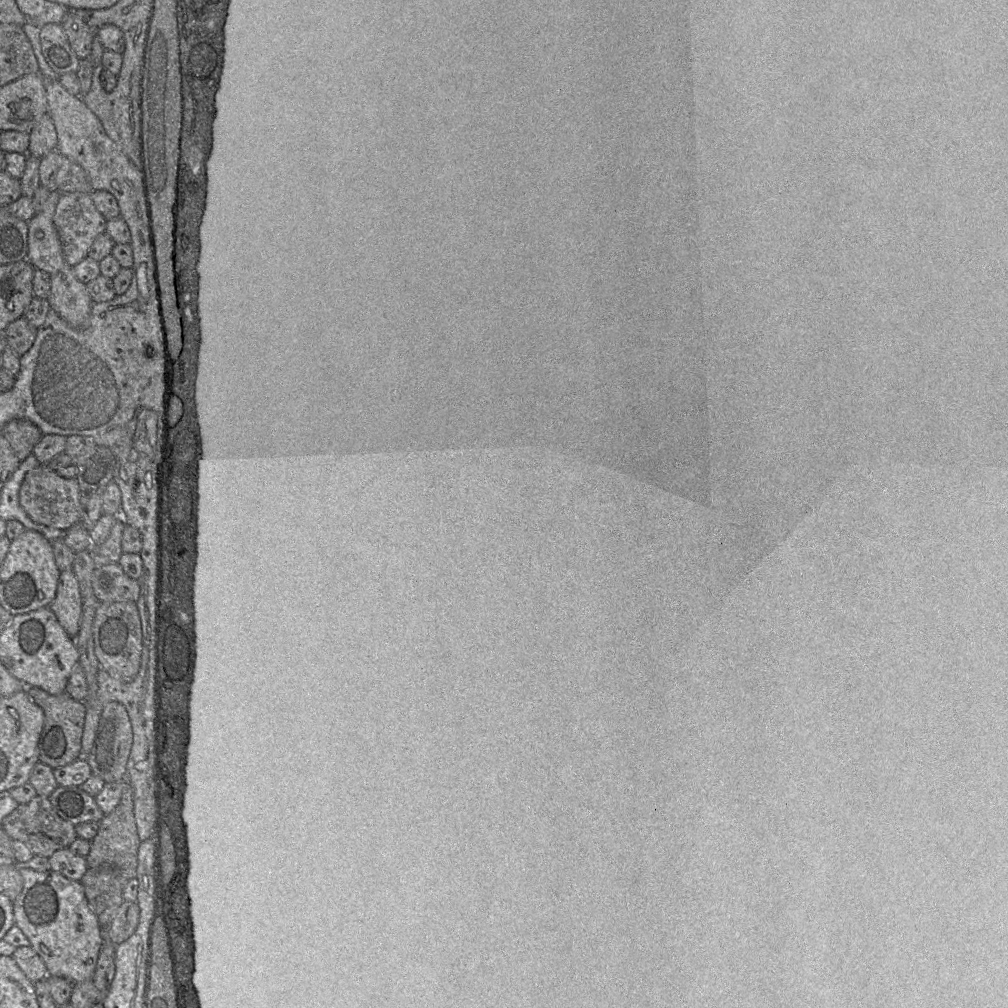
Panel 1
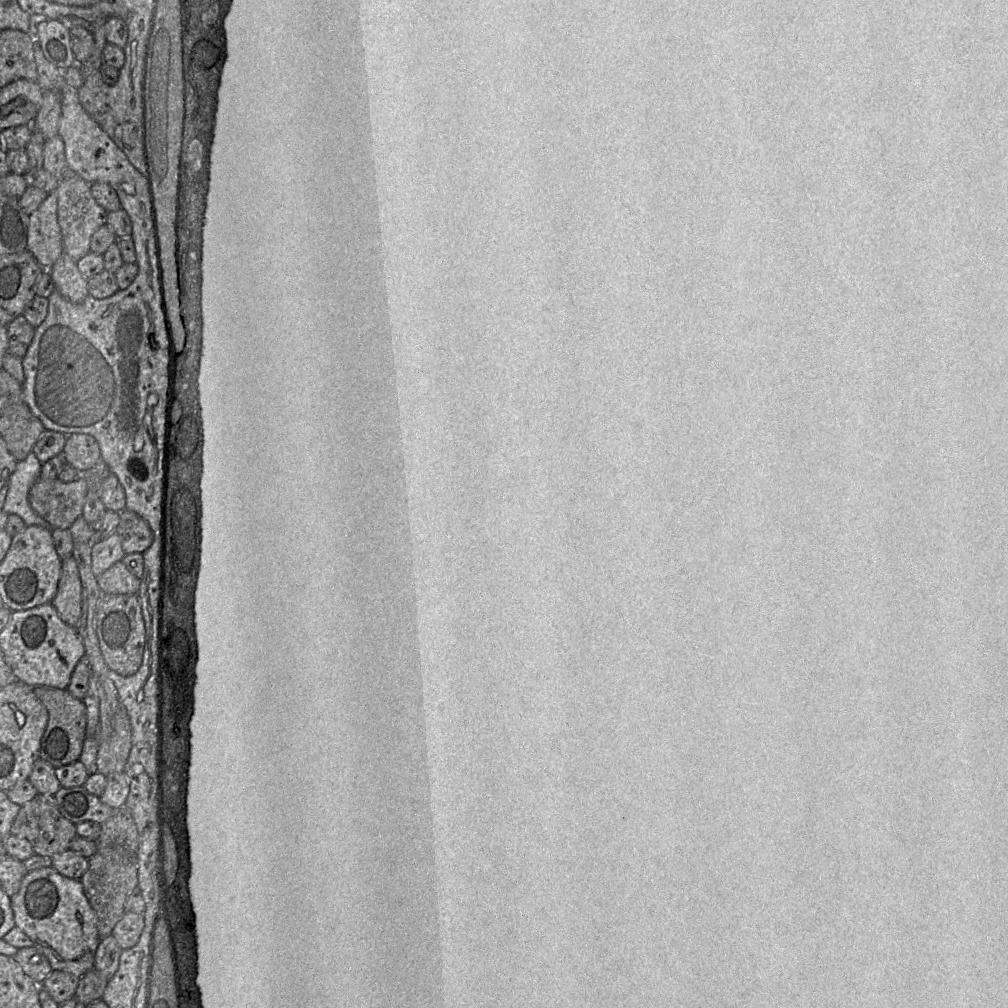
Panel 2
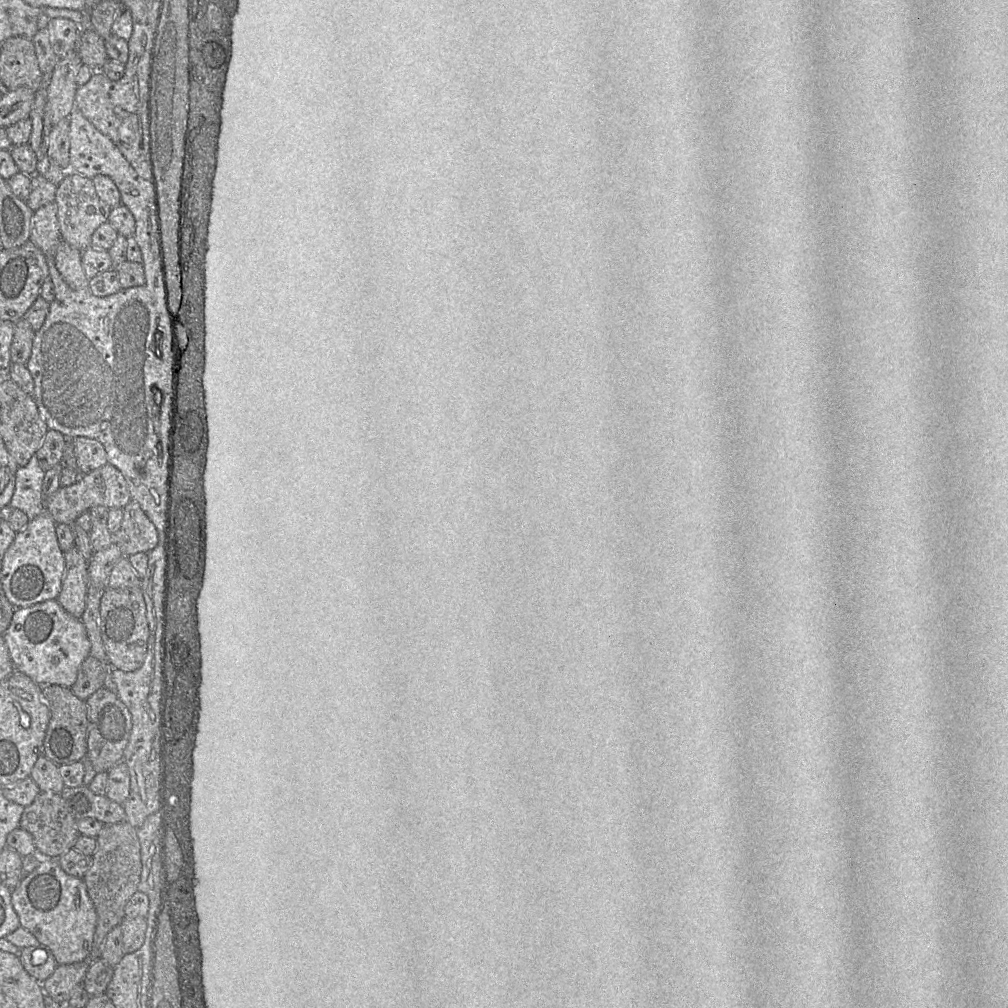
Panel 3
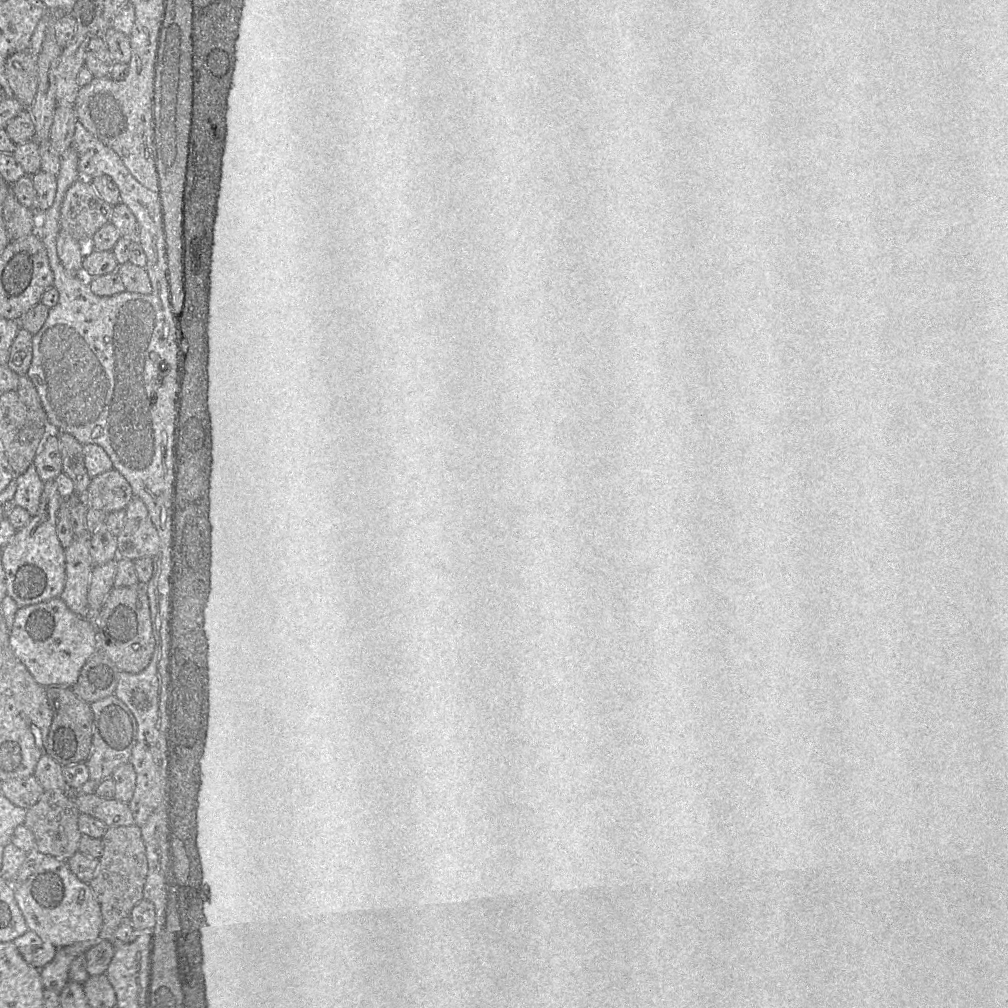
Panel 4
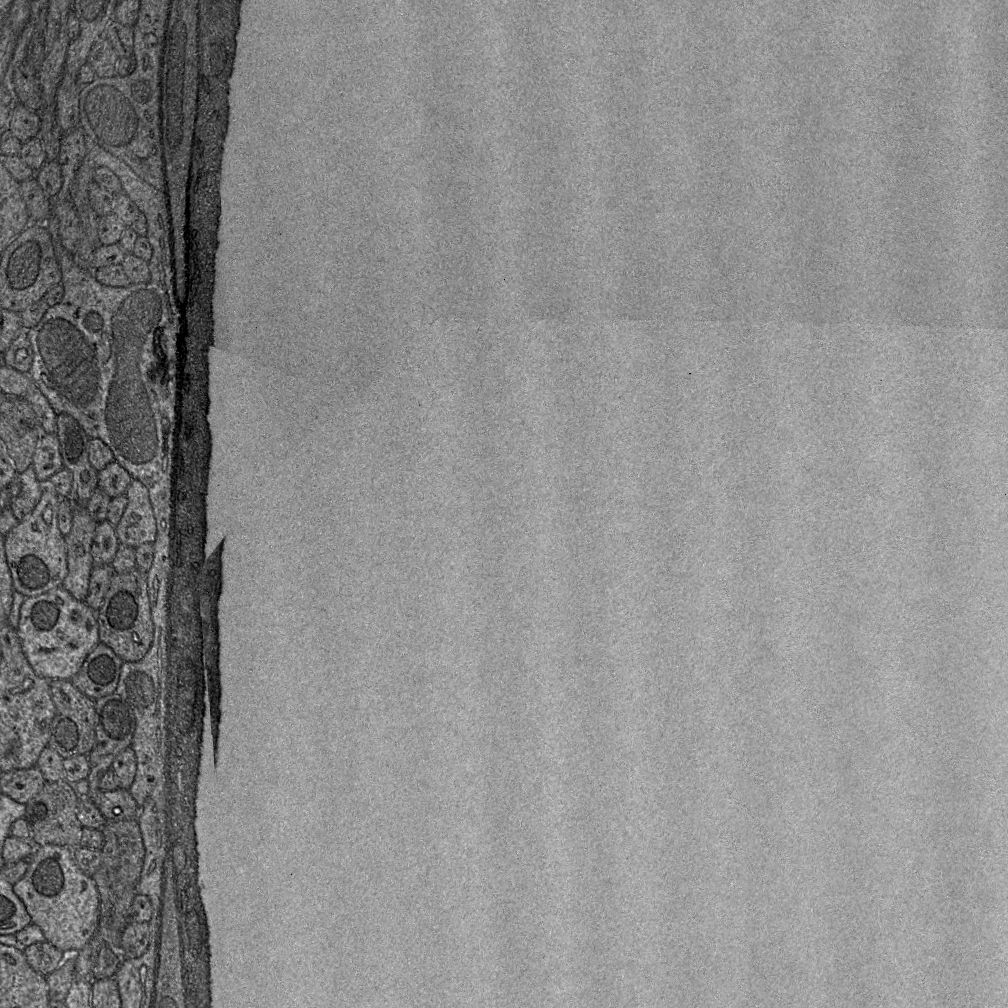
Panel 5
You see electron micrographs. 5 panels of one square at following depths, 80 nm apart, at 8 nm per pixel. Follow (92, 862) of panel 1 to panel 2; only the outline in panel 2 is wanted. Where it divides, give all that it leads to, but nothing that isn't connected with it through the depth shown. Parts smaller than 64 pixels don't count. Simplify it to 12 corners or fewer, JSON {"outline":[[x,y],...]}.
{"outline":[[126,806],[100,826],[97,849],[137,852],[139,833]]}

